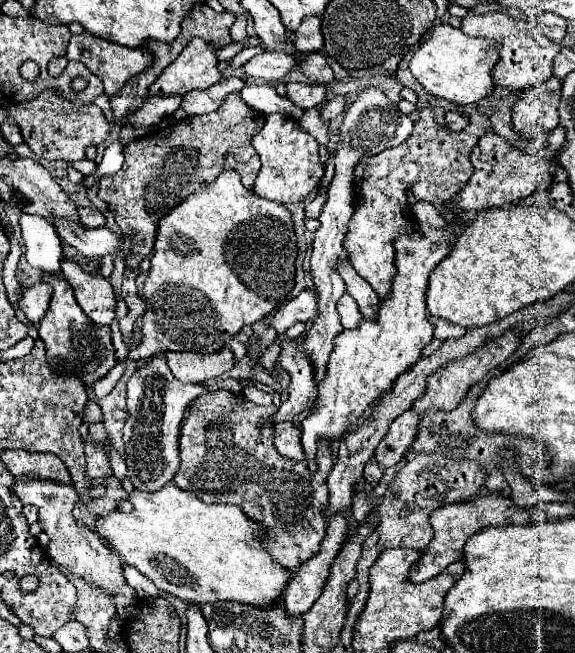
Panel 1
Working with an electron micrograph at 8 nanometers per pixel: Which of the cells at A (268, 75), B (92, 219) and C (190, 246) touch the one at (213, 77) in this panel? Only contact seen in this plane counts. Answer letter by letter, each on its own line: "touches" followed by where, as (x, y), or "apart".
A: apart
B: apart
C: apart

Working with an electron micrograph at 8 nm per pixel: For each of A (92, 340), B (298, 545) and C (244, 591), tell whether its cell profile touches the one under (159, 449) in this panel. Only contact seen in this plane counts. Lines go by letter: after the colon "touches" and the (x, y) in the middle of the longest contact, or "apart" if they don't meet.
A: apart
B: touches (179, 454)
C: touches (156, 490)

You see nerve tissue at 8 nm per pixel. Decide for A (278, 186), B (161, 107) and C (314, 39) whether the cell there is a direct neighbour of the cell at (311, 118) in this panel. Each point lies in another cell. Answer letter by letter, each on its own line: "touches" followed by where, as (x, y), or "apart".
A: touches (308, 133)
B: apart
C: apart

